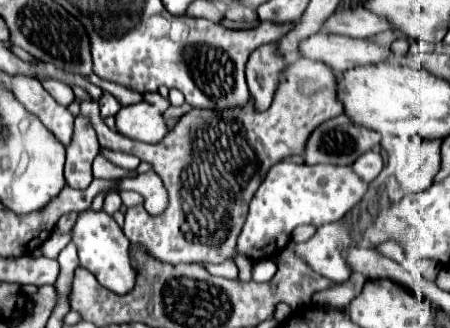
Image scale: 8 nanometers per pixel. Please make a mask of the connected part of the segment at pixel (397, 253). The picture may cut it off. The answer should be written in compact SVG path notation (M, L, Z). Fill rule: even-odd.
M390 241L390 243L382 243L382 245L378 245L378 247L376 247L376 251L378 251L378 253L382 253L384 257L388 257L388 259L396 261L396 263L402 263L402 261L406 259L406 255L404 255L402 247L400 247L396 241Z

